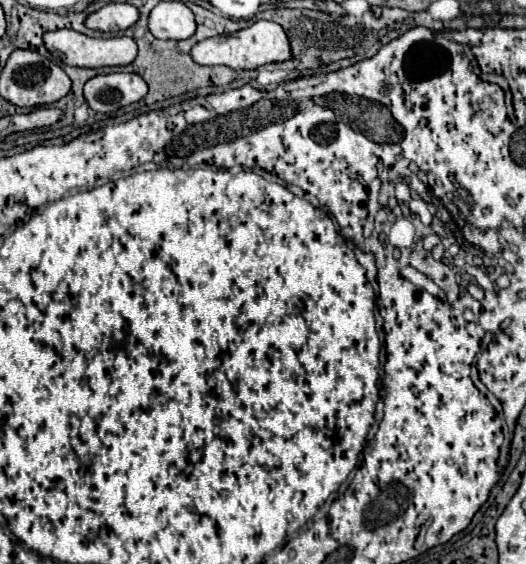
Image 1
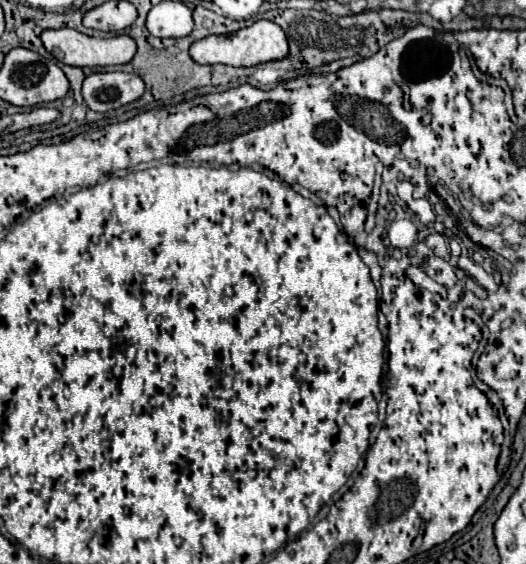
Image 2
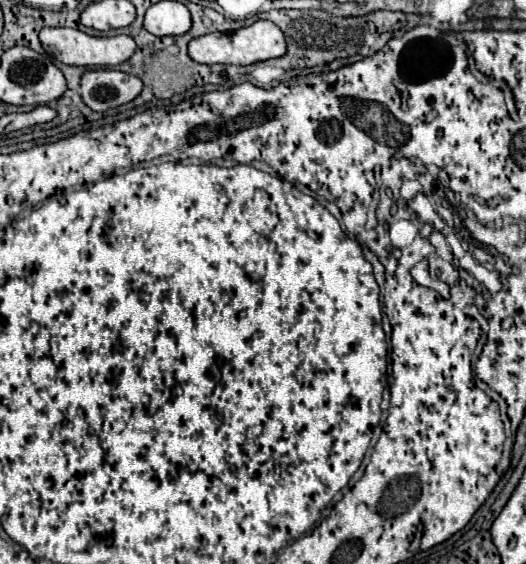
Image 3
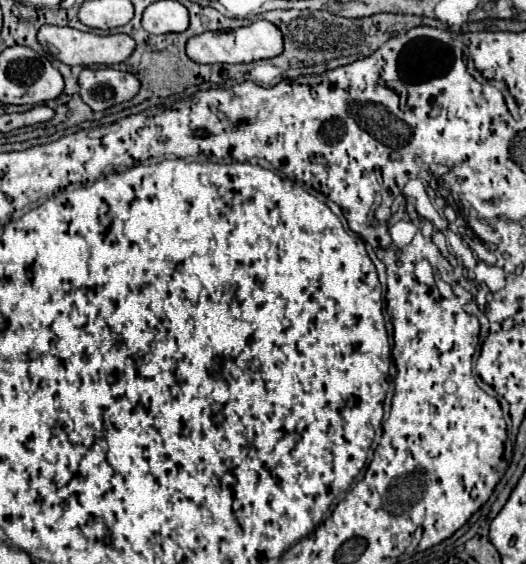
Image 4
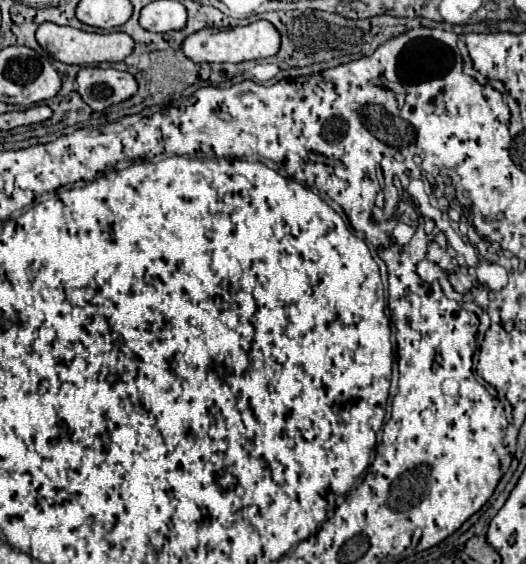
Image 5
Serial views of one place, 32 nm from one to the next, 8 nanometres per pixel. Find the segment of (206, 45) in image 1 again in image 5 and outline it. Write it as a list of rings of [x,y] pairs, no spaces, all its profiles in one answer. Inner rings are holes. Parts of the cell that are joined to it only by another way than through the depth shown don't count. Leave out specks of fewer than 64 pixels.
[[[256,20],[248,26],[236,26],[230,30],[210,30],[206,28],[204,32],[196,32],[188,36],[182,44],[184,54],[192,62],[248,62],[248,60],[260,60],[268,56],[276,56],[280,50],[280,32],[268,22],[268,20]]]

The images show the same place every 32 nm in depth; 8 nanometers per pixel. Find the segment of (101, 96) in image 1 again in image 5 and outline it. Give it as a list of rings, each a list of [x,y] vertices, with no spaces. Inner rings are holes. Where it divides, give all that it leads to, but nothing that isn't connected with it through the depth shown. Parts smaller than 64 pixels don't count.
[[[82,68],[76,76],[78,94],[96,112],[132,98],[138,90],[138,82],[130,72],[114,68]]]

